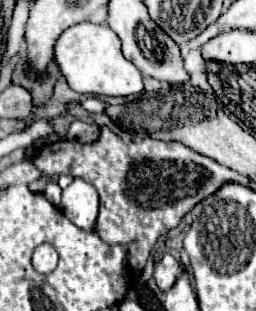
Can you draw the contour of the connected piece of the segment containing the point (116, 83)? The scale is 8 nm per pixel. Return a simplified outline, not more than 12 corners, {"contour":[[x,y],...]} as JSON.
{"contour":[[79,22],[55,44],[75,92],[131,96],[141,72],[105,24]]}

